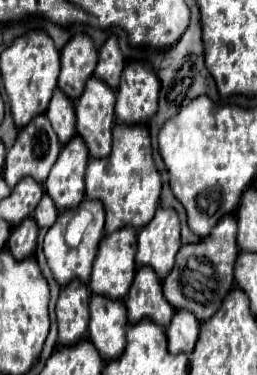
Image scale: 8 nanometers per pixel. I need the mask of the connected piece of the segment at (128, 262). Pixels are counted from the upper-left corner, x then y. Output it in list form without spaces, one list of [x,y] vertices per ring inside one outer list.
[[[118,229],[116,233],[104,235],[94,259],[90,291],[112,299],[124,299],[136,273],[134,257],[136,229]]]

